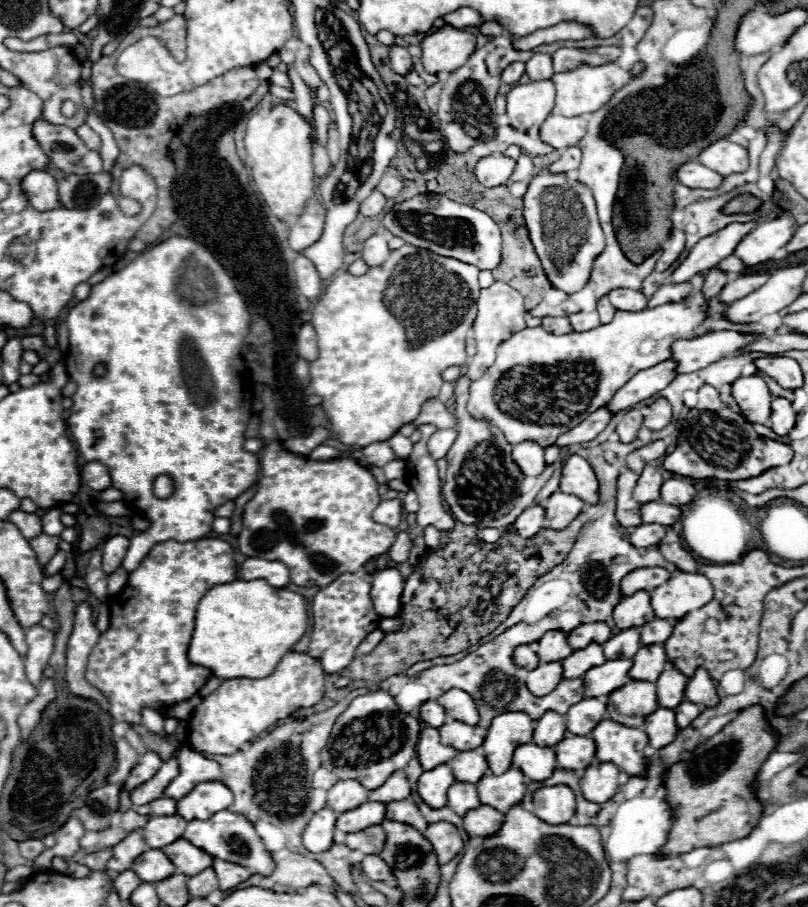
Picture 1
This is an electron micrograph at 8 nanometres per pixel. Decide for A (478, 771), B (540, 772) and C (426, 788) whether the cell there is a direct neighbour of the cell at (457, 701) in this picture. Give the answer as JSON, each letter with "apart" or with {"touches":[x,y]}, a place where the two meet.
{"A":"apart","B":"apart","C":"apart"}

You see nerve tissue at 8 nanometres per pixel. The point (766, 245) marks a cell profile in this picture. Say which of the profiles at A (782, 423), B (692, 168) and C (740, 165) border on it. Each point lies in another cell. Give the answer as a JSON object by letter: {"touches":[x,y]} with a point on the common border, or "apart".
{"A":"apart","B":"apart","C":"apart"}

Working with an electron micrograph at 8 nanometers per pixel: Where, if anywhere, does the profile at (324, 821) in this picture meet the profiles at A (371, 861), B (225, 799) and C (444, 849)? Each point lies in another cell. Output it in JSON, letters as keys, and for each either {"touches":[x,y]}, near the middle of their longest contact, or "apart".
{"A":"apart","B":"apart","C":"apart"}

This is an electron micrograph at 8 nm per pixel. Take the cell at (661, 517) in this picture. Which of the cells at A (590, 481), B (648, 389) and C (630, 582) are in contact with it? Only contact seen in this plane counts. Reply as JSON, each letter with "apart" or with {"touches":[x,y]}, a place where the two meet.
{"A":"apart","B":"apart","C":"apart"}

